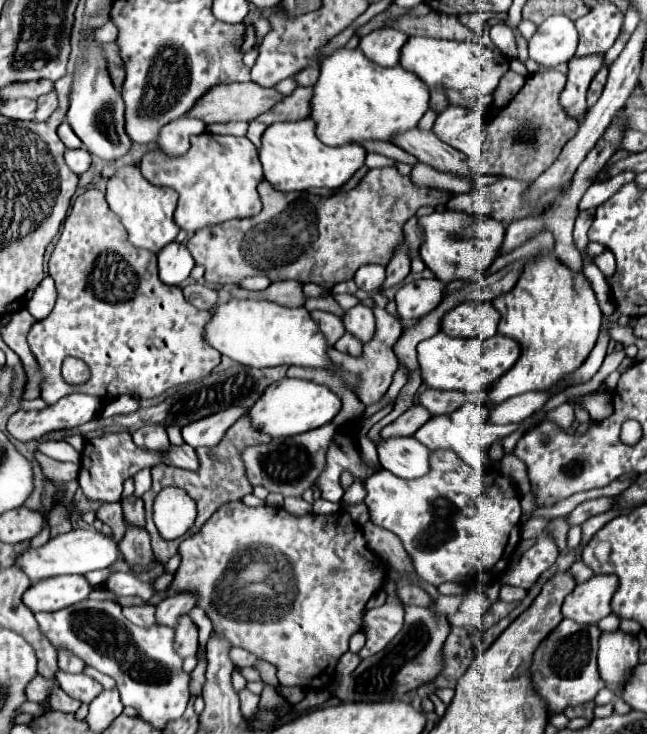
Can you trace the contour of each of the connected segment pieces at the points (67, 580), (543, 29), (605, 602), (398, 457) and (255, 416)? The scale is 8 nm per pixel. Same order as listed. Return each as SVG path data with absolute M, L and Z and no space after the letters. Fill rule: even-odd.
M60 575L38 581L24 593L24 603L30 611L58 611L84 601L94 587L84 575Z
M554 15L538 25L536 33L528 41L528 53L536 63L556 67L576 53L576 45L578 33L574 21L564 15Z
M594 575L564 599L562 615L580 625L594 625L610 615L610 601L618 589L616 575Z
M394 437L378 445L380 465L402 479L418 479L430 471L430 449L414 437Z
M282 379L264 391L262 399L258 399L258 403L250 409L250 417L258 431L266 431L272 437L292 437L330 423L338 415L340 407L340 397L326 385L302 379Z

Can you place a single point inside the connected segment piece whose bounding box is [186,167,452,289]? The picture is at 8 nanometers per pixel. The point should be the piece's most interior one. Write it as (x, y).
(335, 235)

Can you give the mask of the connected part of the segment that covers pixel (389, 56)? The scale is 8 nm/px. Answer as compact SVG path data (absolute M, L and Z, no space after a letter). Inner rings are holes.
M382 27L382 29L376 29L376 31L368 33L366 37L362 37L360 49L374 63L378 63L382 67L394 67L394 65L398 65L400 51L406 41L408 41L406 33L392 29L392 27Z

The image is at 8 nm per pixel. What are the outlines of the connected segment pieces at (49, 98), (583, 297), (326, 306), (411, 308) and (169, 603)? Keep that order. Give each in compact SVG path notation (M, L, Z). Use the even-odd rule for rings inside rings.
M50 91L50 93L46 93L46 95L40 95L38 99L36 99L36 103L38 103L38 111L36 111L36 121L44 121L44 119L48 119L50 117L50 113L56 109L56 91Z
M554 253L528 257L520 269L516 287L512 287L510 293L494 297L492 303L502 315L498 333L516 339L522 347L516 367L484 393L484 401L494 405L526 391L550 389L566 373L582 365L600 333L602 311L590 279L586 279L584 271L570 271Z
M332 293L330 295L324 295L324 297L308 297L306 299L306 309L308 311L312 311L312 309L324 309L324 311L330 311L330 313L334 313L338 317L344 315L342 313L342 307L336 303L336 299L334 299Z
M418 279L404 285L394 301L400 319L420 319L428 315L442 301L444 285L438 279Z
M180 591L180 593L174 593L166 599L162 599L158 605L156 605L156 621L160 625L168 625L168 627L176 627L176 619L184 613L188 613L194 605L196 605L196 595L194 593L186 593L186 591Z

